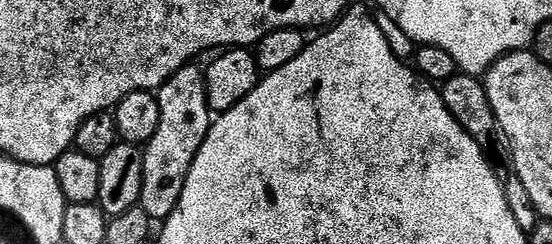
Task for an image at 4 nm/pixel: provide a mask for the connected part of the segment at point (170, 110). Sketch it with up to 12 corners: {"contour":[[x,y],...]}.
{"contour":[[182,67],[158,96],[139,208],[167,221],[214,120],[205,70]]}

